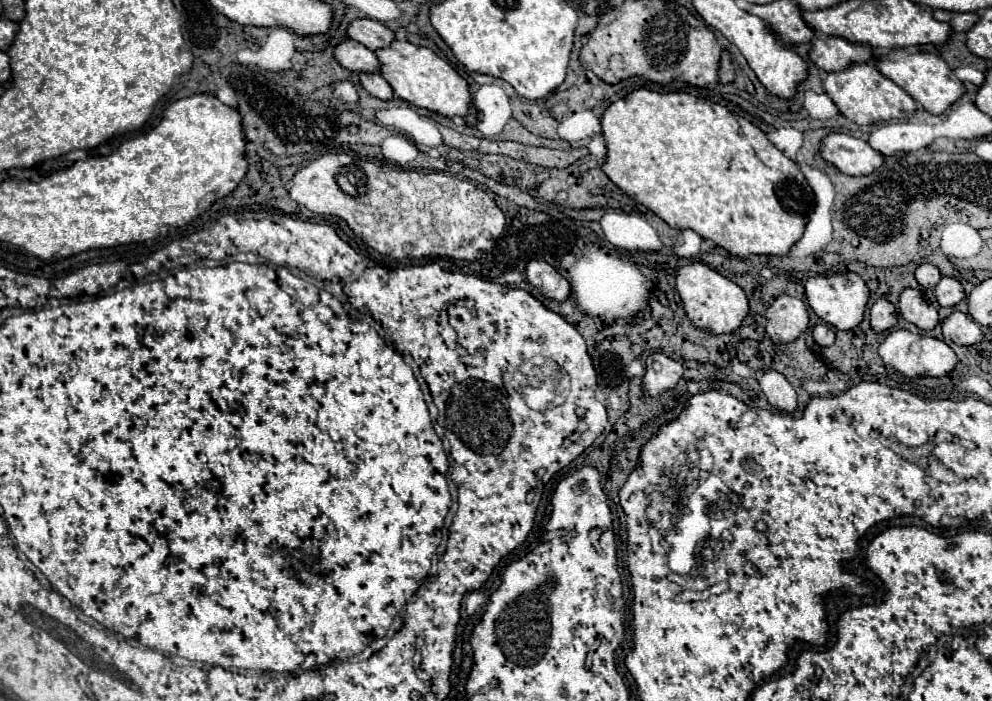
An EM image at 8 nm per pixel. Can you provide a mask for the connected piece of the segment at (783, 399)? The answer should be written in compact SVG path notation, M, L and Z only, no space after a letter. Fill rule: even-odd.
M771 368L763 370L763 374L759 374L759 386L771 406L787 412L793 412L797 408L797 394L783 374Z

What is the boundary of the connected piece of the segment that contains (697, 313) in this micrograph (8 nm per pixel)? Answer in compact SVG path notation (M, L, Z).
M693 262L693 264L679 268L677 292L683 300L685 312L691 318L691 322L697 328L705 328L715 334L733 332L735 328L739 328L739 324L743 322L743 318L749 312L749 304L747 304L747 296L745 296L743 288L737 286L735 282L731 282L729 278L721 276L717 270L713 270L711 266L703 264L703 262Z

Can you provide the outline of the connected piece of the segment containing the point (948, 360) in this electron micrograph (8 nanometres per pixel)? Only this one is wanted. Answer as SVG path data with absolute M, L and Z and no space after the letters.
M909 330L889 332L889 336L879 346L879 356L883 358L885 364L893 366L895 370L899 370L901 374L905 374L909 378L915 378L915 376L945 376L957 364L955 352L943 340L937 340L937 338L931 338L931 336L919 336L919 334L913 334Z

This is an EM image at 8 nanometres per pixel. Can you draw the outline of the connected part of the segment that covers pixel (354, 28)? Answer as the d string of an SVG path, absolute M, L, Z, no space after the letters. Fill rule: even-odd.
M357 18L347 26L347 36L361 42L363 46L367 46L369 50L377 50L387 46L395 34L393 30L389 30L387 26L383 26L377 20L369 20L369 18Z

